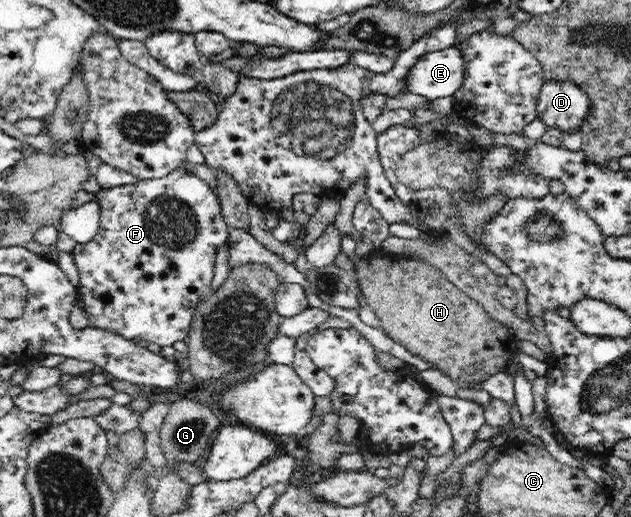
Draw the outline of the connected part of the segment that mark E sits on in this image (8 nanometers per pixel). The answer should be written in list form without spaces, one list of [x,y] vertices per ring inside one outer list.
[[[456,45],[422,56],[409,72],[409,91],[433,100],[453,97],[465,81],[466,57]]]

